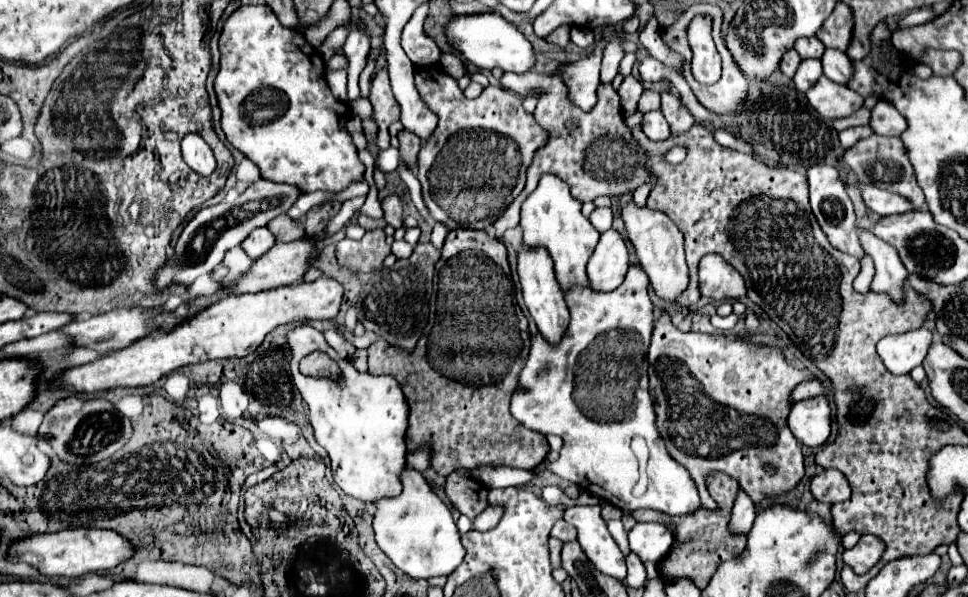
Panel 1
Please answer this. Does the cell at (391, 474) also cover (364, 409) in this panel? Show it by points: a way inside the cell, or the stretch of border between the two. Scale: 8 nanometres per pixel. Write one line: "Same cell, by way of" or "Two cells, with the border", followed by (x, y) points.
Same cell, by way of (387, 477)

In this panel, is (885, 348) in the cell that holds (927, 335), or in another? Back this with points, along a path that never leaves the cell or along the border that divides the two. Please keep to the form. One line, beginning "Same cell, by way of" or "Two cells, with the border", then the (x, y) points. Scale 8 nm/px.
Same cell, by way of (906, 341)

